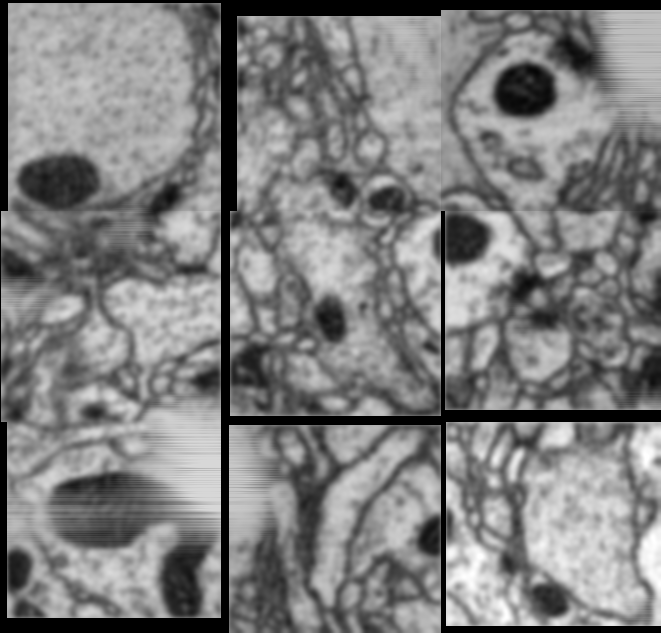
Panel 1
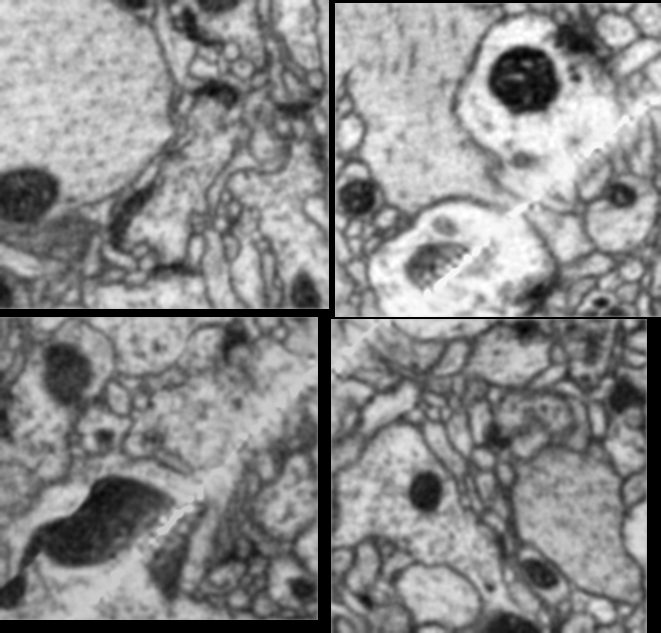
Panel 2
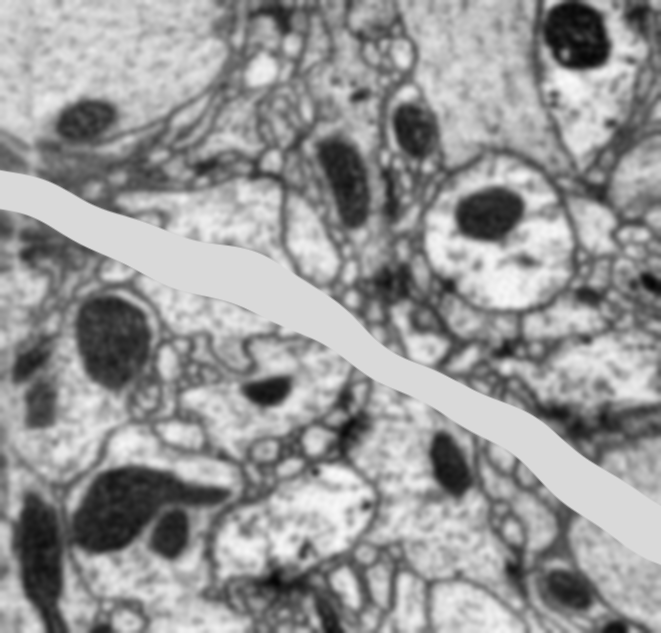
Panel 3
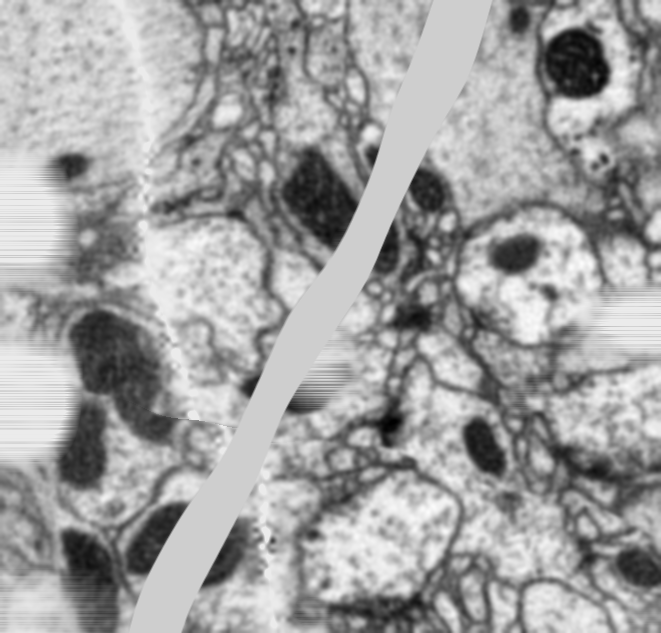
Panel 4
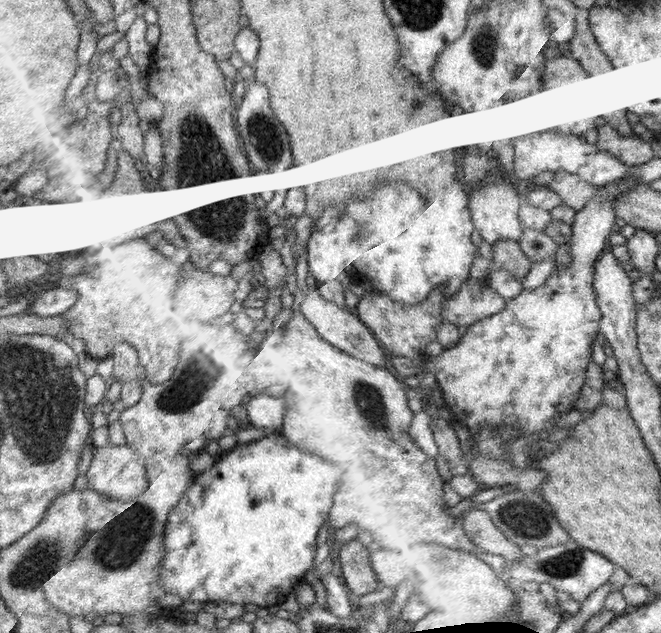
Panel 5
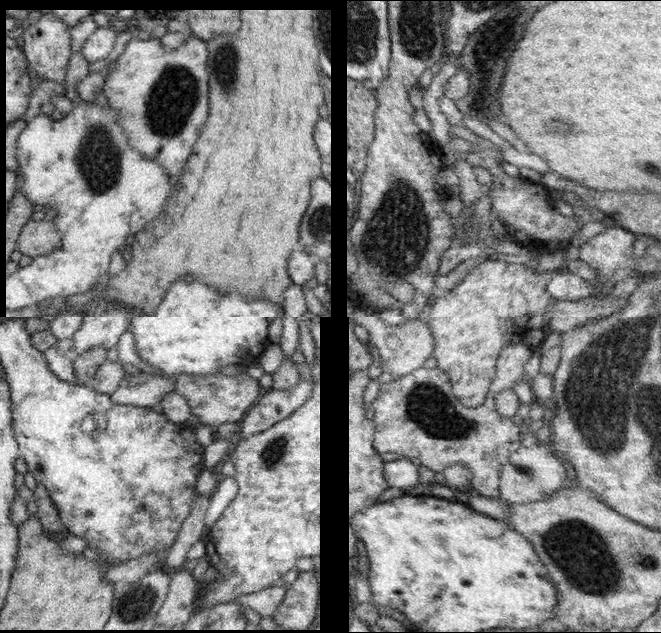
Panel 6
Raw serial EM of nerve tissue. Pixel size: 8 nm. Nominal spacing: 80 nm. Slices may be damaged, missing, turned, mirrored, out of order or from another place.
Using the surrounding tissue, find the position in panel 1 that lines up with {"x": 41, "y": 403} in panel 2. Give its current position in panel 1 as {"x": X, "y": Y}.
{"x": 45, "y": 394}

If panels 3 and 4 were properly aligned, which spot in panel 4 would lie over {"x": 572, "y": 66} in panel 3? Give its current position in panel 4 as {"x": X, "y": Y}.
{"x": 574, "y": 96}

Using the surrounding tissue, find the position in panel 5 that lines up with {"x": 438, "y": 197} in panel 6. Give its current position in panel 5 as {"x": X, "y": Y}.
{"x": 160, "y": 127}

